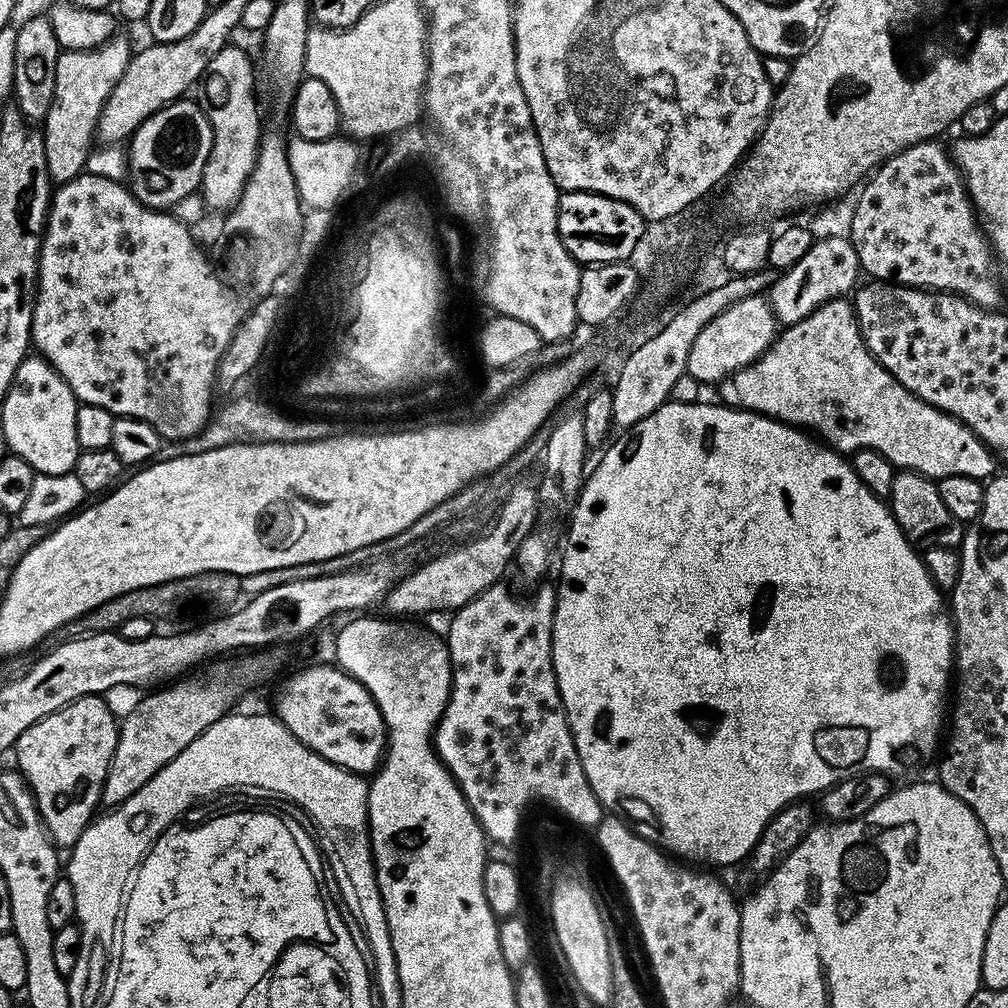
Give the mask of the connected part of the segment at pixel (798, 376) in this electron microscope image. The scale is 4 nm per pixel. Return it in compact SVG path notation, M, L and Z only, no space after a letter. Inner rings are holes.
M844 298L826 302L814 310L814 314L802 318L802 322L787 325L764 355L750 366L721 380L718 391L719 399L727 407L771 416L783 424L807 430L841 454L851 454L859 448L873 448L897 469L921 472L937 482L950 474L962 474L984 482L998 468L998 461L990 449L963 422L910 394L906 386L899 384L875 360L864 344L855 307Z

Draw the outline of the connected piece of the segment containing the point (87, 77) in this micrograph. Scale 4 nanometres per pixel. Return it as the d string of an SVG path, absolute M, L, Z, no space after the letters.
M123 34L113 36L89 52L61 51L58 70L54 74L54 102L50 102L50 114L46 114L42 125L46 170L53 185L70 182L85 171L87 158L97 139L96 127L106 98L110 98L110 90L114 90L118 78L122 78L133 51L133 45L128 45Z

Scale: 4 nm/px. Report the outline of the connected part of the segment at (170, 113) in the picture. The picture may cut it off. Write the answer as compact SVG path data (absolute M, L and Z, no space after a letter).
M192 98L175 100L158 110L130 137L126 180L132 195L147 208L172 210L182 198L201 187L204 167L210 158L212 127L203 107L188 99Z

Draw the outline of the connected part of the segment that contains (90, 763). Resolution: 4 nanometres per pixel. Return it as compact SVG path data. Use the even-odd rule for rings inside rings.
M98 695L83 696L62 706L54 714L34 722L34 726L30 726L16 740L14 753L16 752L17 765L15 764L15 767L28 781L28 787L32 789L32 797L36 799L40 816L44 820L44 828L52 837L53 844L61 849L71 849L72 845L78 842L78 838L82 838L82 834L97 815L101 807L100 795L103 783L106 781L111 759L114 758L119 734L118 719L110 712L103 695Z

